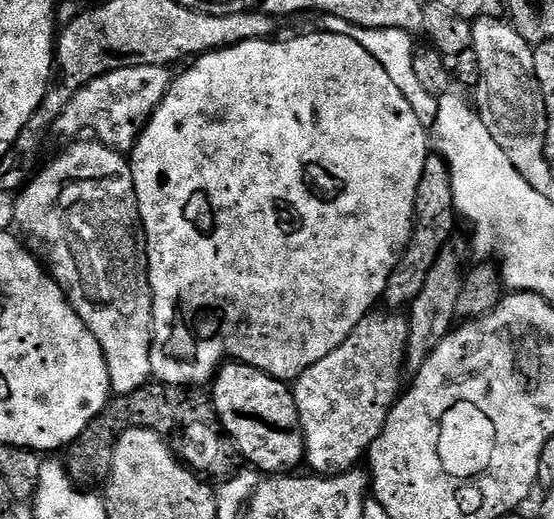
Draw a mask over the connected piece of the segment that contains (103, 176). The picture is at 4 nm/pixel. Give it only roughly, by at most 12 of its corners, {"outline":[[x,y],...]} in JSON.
{"outline":[[80,138],[16,224],[98,338],[112,396],[153,379],[125,153]]}

